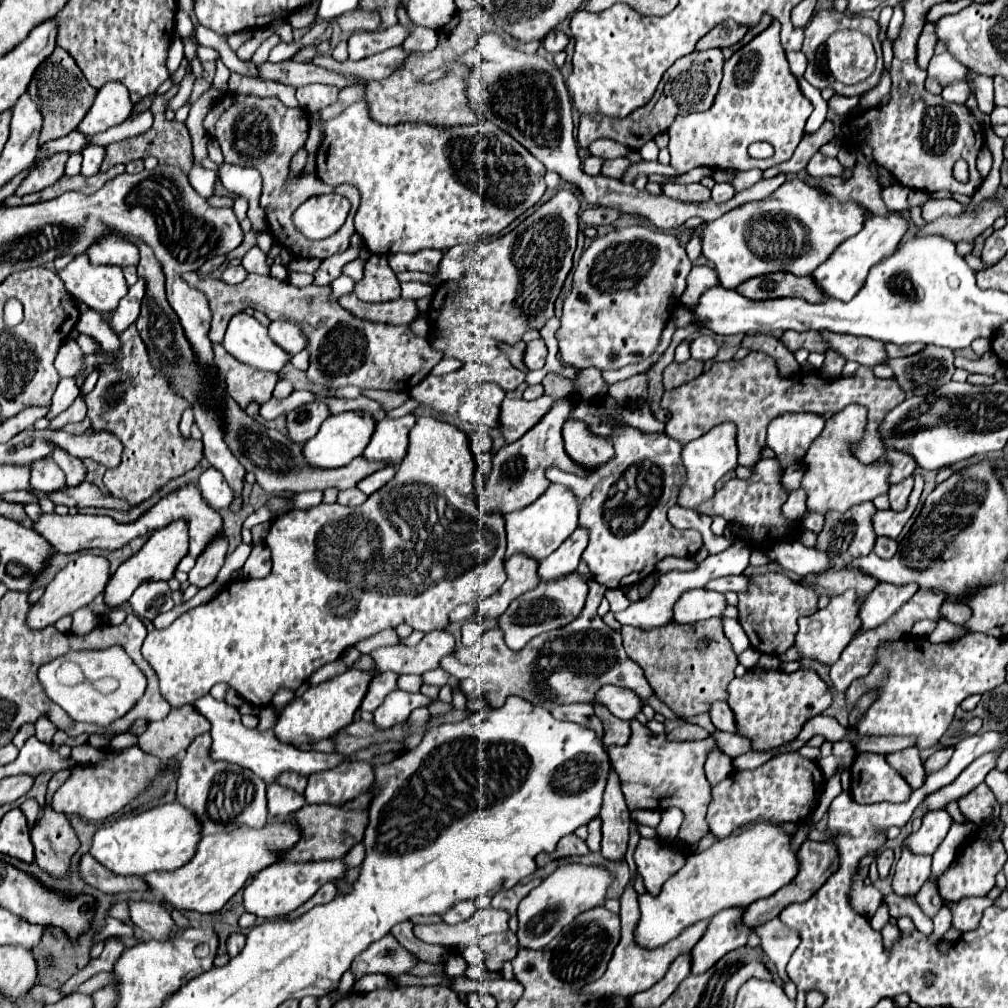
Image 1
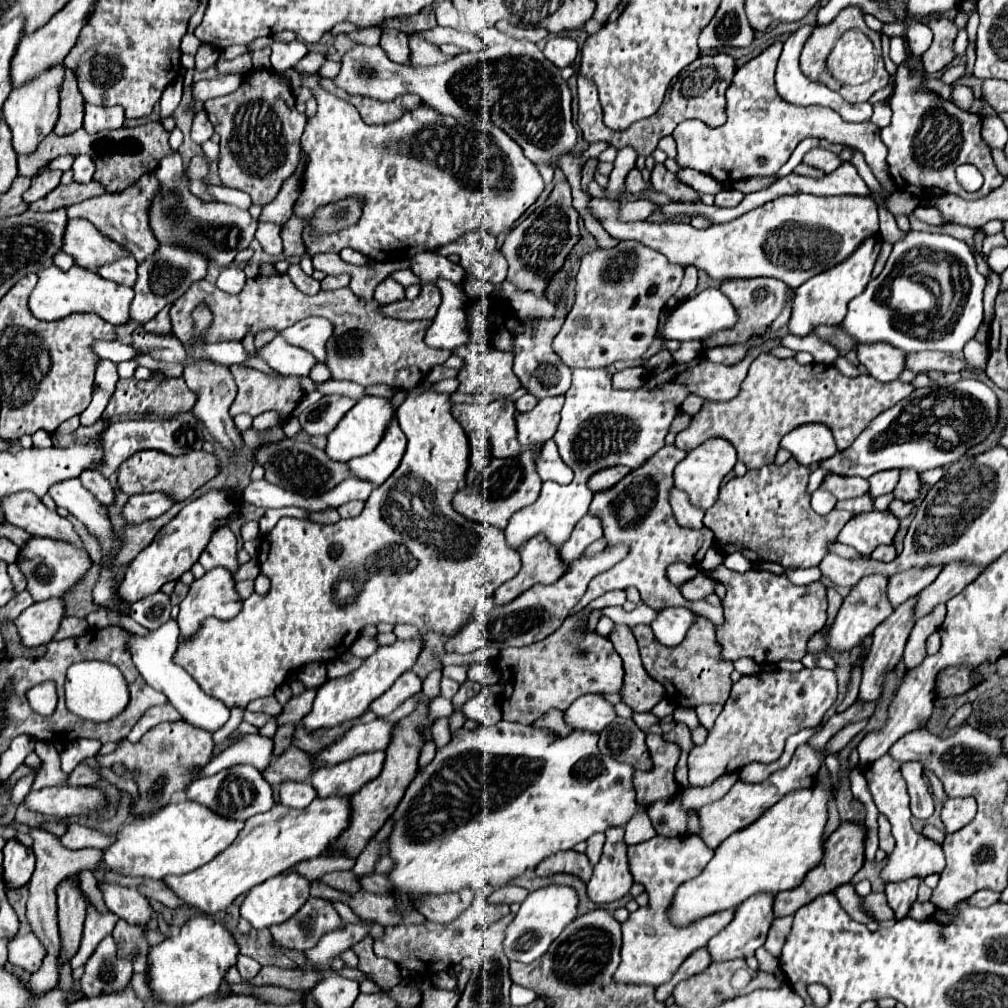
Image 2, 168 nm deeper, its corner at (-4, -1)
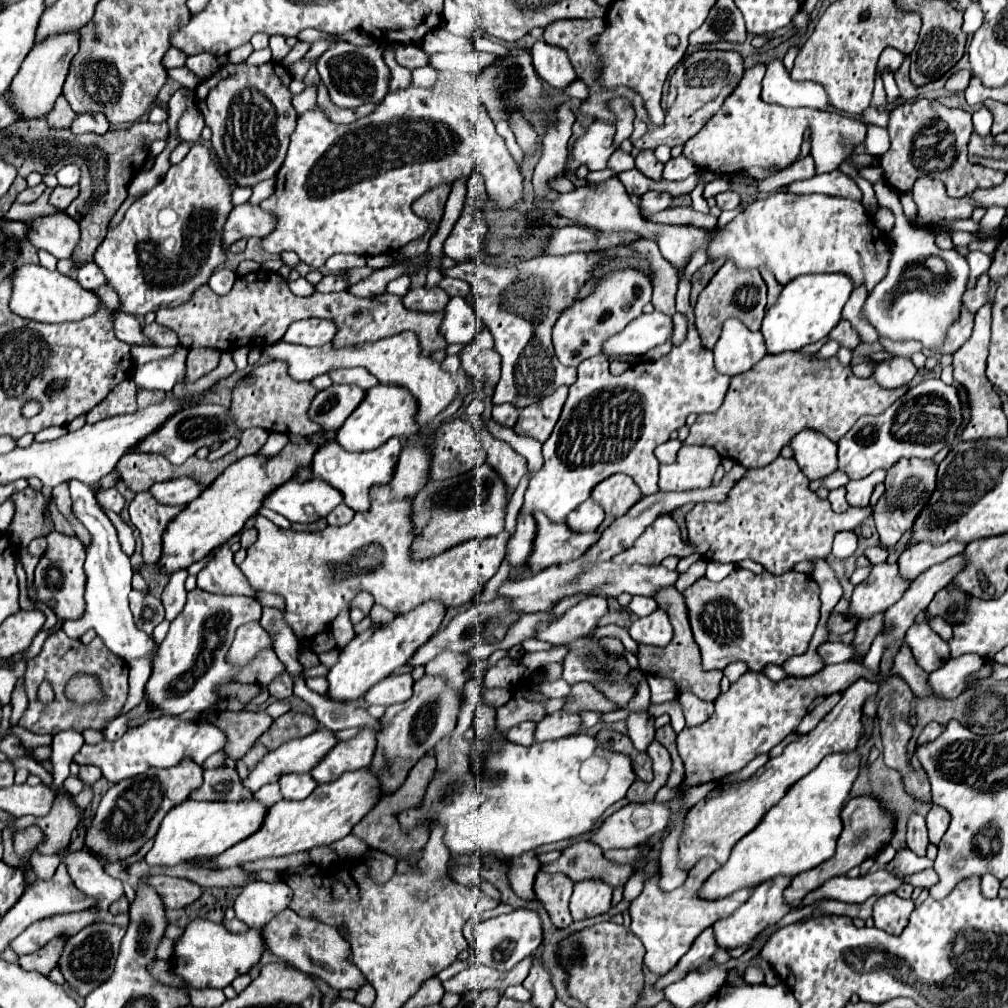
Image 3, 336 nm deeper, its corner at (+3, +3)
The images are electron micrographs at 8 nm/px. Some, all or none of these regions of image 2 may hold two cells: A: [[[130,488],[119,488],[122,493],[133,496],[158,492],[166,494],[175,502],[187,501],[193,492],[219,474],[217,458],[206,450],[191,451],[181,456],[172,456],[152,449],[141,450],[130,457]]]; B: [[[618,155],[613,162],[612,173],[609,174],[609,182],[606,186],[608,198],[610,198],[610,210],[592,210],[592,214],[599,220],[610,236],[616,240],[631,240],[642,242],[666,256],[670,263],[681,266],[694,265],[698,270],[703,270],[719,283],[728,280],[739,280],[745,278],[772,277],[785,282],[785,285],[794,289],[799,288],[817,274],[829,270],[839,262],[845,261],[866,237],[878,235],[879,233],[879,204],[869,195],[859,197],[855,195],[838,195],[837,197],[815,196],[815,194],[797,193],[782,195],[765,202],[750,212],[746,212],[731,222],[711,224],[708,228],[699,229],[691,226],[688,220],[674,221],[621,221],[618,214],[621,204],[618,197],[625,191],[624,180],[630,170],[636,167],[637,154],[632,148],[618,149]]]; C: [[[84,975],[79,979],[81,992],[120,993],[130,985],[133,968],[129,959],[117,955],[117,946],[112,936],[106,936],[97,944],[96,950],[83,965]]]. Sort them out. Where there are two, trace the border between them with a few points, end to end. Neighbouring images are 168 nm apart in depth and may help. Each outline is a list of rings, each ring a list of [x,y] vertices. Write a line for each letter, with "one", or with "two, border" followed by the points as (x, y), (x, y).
A: one
B: one
C: one

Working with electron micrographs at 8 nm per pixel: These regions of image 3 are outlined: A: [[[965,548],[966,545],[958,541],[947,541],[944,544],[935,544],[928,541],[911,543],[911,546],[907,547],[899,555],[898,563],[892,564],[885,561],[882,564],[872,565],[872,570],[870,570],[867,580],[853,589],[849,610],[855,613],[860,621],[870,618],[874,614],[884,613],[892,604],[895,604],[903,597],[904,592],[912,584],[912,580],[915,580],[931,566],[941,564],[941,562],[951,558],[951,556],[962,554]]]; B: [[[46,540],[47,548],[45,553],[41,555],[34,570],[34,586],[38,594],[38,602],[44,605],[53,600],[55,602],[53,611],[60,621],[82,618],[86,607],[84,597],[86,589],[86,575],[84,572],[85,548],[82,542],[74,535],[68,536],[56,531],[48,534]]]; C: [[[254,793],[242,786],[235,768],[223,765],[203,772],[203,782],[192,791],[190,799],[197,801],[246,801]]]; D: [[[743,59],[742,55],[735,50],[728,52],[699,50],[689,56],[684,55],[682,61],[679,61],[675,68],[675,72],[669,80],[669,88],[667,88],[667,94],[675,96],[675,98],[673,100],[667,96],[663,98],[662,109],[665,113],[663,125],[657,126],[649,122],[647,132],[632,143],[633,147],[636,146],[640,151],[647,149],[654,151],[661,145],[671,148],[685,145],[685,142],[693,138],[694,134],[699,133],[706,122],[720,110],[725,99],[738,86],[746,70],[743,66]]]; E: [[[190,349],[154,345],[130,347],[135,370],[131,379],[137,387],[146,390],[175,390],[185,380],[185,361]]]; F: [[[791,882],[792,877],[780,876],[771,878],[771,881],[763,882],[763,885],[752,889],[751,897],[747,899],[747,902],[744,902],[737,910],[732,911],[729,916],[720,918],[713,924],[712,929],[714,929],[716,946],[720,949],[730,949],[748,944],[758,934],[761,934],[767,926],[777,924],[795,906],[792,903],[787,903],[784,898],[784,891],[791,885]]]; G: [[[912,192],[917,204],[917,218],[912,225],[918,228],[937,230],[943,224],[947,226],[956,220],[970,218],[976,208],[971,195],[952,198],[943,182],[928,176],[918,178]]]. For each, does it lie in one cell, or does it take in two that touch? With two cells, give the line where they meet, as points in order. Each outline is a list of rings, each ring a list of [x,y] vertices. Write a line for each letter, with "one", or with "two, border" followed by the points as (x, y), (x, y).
A: two, border (898, 563), (899, 572), (911, 581)
B: one
C: one
D: one
E: two, border (176, 347), (172, 354), (135, 365)
F: one
G: one

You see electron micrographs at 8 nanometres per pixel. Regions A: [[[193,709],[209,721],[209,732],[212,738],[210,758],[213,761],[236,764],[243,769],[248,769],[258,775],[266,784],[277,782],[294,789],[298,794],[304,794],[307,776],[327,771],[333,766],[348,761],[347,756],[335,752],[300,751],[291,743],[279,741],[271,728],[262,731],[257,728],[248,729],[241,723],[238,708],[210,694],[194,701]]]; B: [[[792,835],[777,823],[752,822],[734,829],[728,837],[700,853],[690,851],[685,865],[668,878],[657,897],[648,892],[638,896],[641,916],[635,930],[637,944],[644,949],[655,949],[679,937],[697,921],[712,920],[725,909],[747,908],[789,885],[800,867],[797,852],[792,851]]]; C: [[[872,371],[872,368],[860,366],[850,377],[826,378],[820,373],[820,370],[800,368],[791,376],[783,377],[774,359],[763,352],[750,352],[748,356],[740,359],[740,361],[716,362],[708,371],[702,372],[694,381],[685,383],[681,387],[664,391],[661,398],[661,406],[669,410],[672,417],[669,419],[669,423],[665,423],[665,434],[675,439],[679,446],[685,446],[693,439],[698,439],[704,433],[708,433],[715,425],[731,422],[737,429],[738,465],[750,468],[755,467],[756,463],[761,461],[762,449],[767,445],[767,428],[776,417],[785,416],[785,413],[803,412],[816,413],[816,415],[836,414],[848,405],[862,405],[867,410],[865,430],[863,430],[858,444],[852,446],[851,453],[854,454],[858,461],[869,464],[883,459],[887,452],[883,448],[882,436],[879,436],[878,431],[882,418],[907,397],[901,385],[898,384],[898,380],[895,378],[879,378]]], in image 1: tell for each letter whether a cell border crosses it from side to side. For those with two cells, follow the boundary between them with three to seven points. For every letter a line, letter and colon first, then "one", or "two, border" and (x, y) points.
A: two, border (306, 776), (293, 771), (284, 771), (275, 781)
B: one
C: one

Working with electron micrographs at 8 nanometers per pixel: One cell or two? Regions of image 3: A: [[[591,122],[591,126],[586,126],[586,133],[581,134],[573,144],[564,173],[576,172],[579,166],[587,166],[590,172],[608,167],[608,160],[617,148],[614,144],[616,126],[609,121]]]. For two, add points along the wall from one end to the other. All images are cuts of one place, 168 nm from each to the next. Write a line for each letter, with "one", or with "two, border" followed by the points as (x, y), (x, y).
A: one

